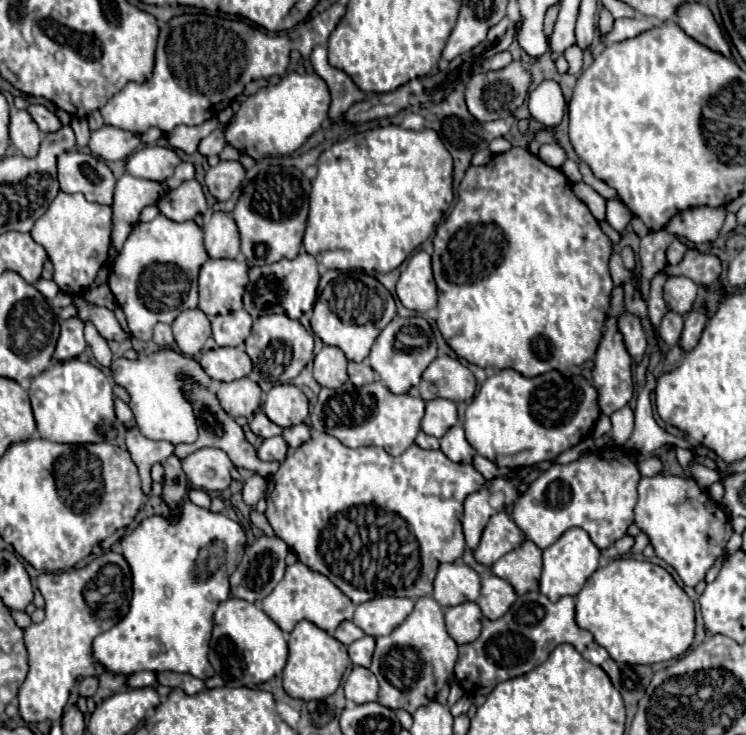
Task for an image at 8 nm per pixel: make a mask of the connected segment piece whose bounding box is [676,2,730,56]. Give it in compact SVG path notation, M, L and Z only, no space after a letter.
M686 2L676 10L676 18L678 18L678 26L688 36L692 36L696 42L700 42L724 56L730 56L730 46L724 40L722 30L716 24L716 20L706 4Z

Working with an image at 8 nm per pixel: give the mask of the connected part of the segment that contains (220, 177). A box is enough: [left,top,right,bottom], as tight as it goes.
[206,160,246,200]

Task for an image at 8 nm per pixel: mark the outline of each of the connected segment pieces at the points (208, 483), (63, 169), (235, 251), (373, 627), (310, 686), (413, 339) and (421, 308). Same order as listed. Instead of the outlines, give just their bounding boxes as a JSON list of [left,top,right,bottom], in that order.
[[182,448,232,492],[58,152,116,204],[204,212,240,258],[352,596,414,636],[284,620,350,702],[370,316,436,394],[396,250,438,312]]

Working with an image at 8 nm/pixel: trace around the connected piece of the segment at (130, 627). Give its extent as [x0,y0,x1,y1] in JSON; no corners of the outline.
[94,500,246,680]

